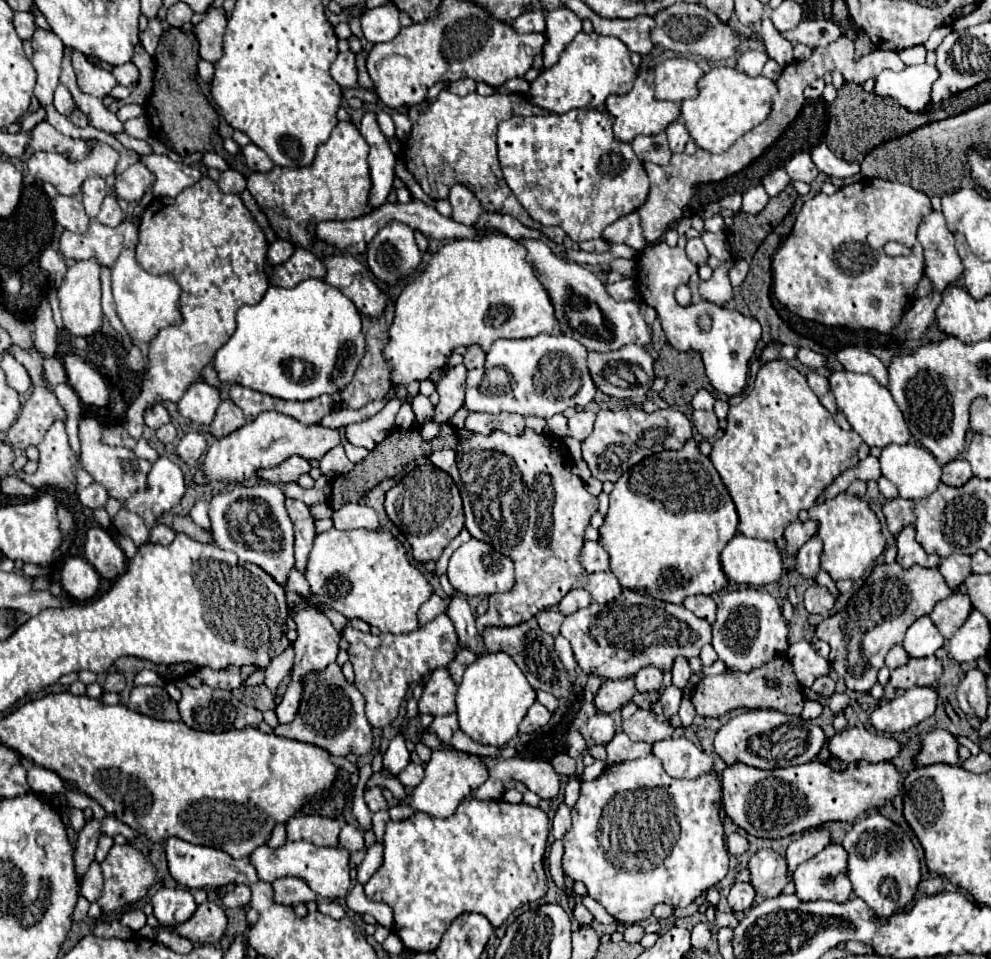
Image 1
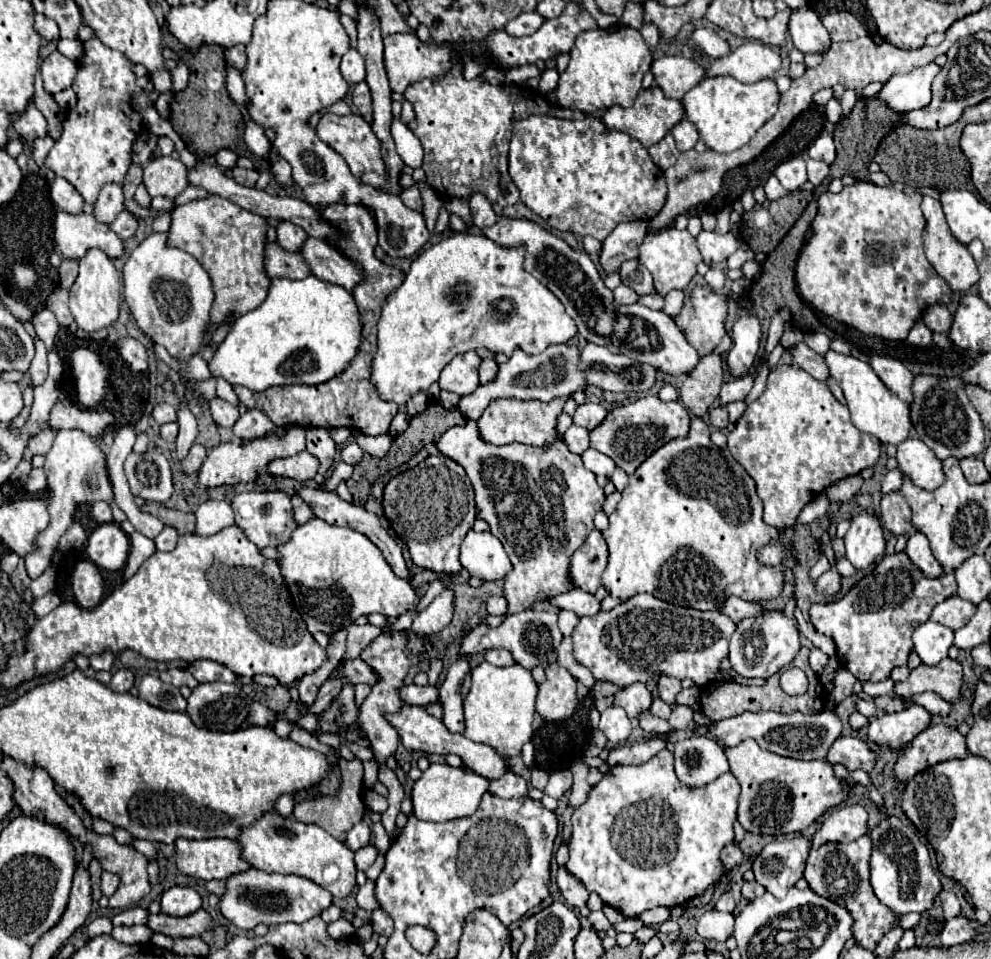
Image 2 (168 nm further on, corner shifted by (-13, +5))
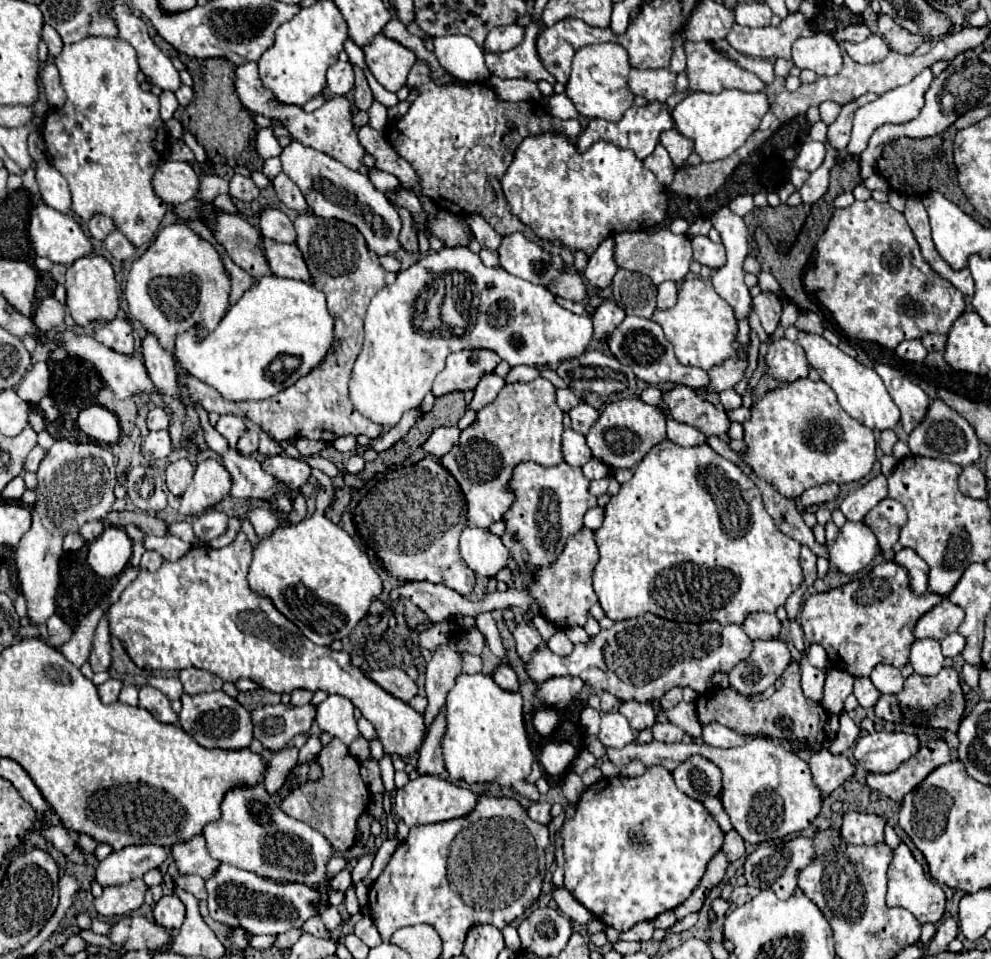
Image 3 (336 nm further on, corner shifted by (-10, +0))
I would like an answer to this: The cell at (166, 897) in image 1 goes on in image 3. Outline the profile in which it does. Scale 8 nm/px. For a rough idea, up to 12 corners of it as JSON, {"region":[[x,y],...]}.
{"region":[[176,894],[162,896],[154,906],[154,922],[178,930],[184,904]]}

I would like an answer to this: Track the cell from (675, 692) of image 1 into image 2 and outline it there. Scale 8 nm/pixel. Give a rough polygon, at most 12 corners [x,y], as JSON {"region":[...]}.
{"region":[[673,707],[669,723],[685,729],[693,719],[691,707]]}

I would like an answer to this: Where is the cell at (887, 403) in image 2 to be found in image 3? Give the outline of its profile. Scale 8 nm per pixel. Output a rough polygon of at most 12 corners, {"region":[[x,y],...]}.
{"region":[[786,328],[854,420],[892,430],[900,410],[872,368],[824,336]]}

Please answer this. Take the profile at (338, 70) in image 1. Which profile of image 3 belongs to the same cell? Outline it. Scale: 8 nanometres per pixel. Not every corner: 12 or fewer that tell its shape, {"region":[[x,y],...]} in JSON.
{"region":[[338,60],[326,72],[332,94],[346,94],[354,88],[350,62]]}

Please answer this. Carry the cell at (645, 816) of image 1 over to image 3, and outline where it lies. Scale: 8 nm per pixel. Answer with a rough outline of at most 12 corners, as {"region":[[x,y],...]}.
{"region":[[664,766],[588,786],[564,888],[626,932],[680,906],[724,832]]}

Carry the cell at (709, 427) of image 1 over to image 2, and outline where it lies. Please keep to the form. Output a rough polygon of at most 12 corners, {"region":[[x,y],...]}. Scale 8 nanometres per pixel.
{"region":[[711,407],[709,419],[715,429],[729,425],[729,415],[723,407]]}

